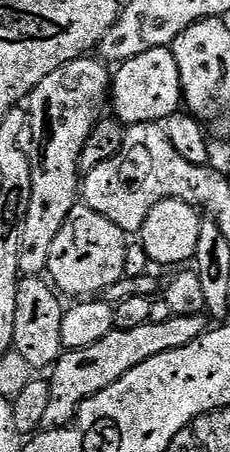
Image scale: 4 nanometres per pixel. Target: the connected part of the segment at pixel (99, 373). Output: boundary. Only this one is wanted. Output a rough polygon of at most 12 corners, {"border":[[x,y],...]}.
{"border":[[205,315],[115,330],[63,351],[41,427],[73,424],[128,370],[196,342]]}

